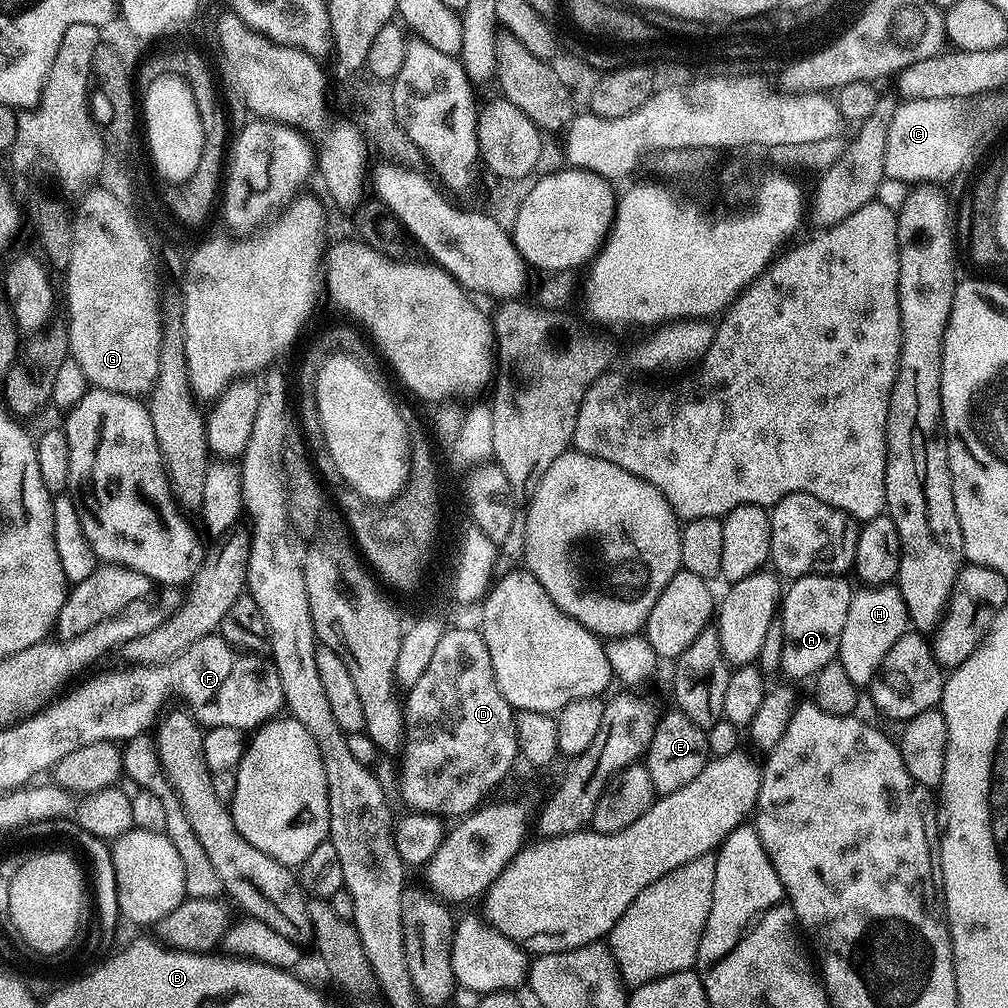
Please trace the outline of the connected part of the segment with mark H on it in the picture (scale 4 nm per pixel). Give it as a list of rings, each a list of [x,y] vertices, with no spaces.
[[[864,586],[853,591],[850,610],[846,610],[846,622],[842,626],[842,642],[838,642],[838,659],[856,688],[864,690],[871,685],[886,654],[890,654],[890,646],[894,646],[909,628],[908,611],[899,588]]]

